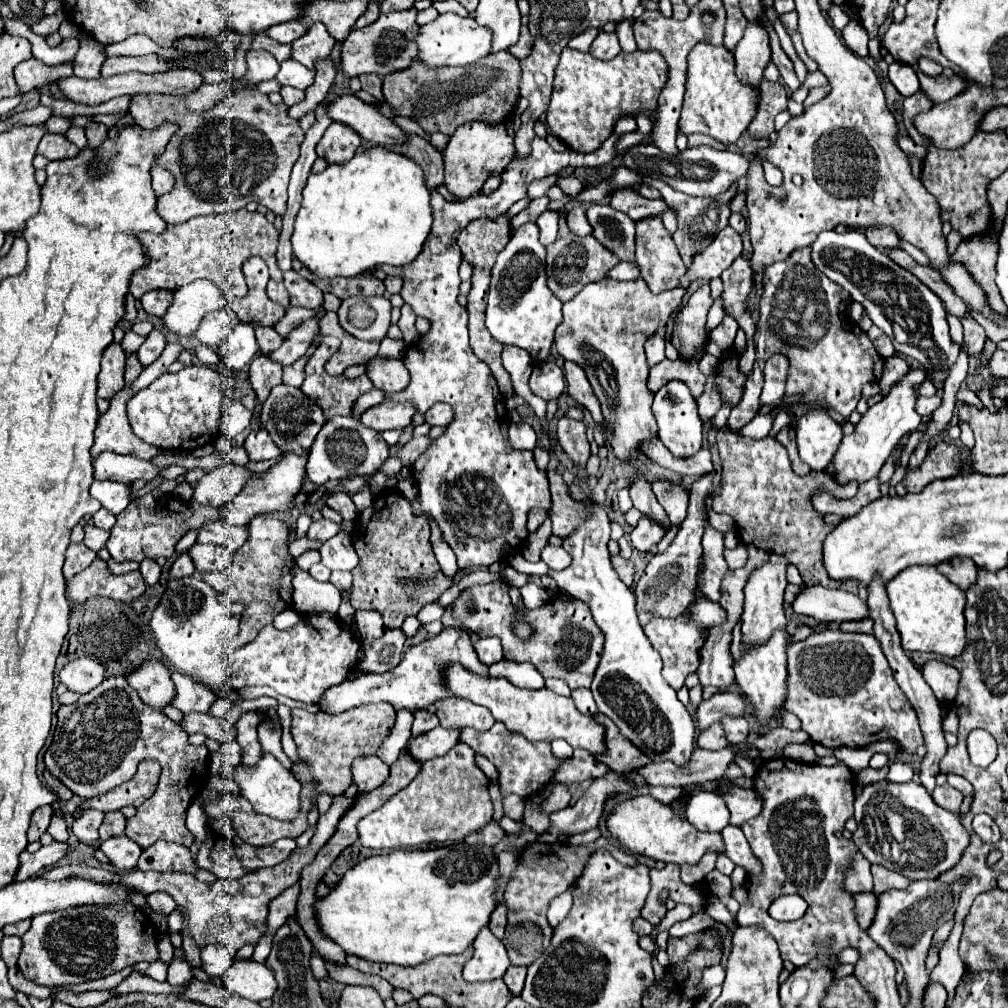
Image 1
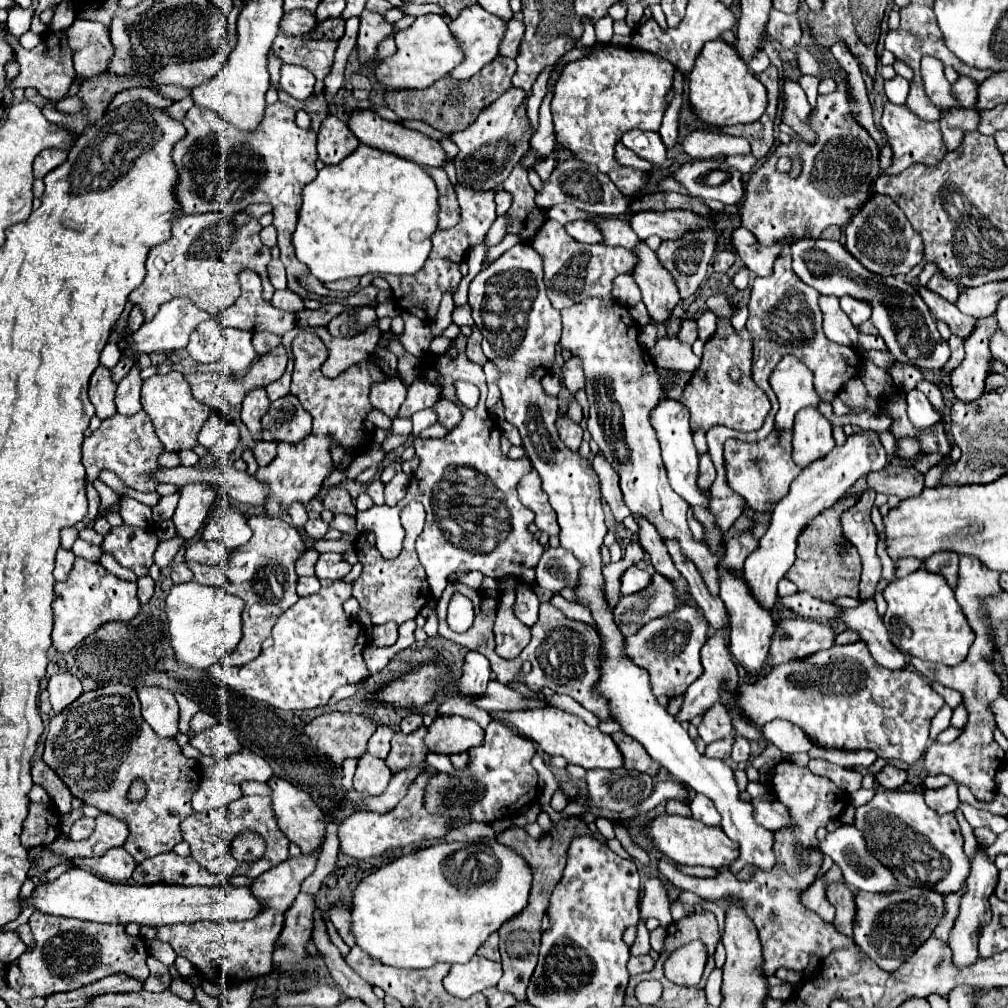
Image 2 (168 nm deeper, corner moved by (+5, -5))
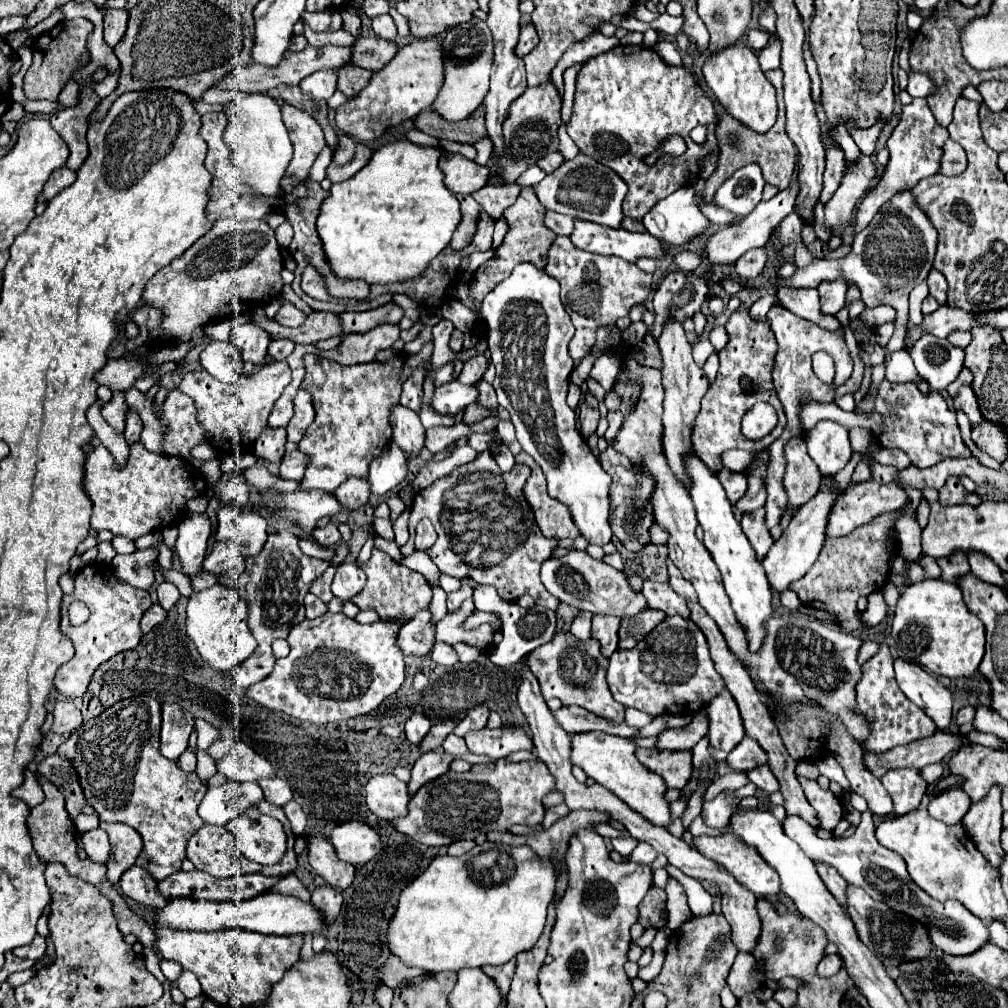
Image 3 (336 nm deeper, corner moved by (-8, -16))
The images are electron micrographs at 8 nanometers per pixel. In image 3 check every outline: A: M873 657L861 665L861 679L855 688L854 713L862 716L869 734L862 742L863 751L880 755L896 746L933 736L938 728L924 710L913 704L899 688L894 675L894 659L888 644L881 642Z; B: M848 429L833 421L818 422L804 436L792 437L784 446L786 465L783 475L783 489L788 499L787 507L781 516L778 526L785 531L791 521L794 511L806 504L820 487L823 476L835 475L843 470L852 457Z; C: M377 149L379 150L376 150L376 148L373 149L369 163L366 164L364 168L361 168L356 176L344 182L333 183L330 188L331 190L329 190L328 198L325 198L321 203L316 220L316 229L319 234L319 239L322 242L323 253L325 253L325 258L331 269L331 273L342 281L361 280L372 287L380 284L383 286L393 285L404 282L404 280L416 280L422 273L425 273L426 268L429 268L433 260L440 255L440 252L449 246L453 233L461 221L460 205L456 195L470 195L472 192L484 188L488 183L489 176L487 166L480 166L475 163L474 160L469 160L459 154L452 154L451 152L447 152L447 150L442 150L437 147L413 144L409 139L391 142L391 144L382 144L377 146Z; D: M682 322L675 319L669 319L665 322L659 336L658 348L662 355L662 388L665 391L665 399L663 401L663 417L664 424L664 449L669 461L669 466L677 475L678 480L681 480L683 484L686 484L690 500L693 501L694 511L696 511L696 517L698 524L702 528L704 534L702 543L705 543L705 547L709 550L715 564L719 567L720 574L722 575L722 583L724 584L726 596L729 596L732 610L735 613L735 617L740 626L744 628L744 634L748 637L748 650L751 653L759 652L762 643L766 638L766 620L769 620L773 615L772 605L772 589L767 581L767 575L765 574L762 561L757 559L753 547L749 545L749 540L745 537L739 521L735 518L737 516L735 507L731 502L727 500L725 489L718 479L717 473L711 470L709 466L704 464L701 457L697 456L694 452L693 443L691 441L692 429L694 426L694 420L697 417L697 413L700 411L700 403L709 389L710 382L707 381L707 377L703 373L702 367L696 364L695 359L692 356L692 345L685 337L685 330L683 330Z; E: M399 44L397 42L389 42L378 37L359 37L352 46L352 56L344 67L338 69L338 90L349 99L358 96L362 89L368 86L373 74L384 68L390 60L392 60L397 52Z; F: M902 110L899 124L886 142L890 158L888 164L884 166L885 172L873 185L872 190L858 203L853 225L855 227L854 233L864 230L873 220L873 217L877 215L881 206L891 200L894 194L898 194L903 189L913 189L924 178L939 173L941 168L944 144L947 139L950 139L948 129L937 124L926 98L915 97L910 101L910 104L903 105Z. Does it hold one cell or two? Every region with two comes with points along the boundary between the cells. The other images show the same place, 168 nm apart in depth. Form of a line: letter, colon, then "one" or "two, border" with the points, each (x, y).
A: one
B: two, border (803, 436), (810, 459), (823, 475)
C: two, border (439, 149), (437, 164), (443, 175), (443, 183), (455, 195)
D: two, border (691, 449), (683, 457), (683, 469), (688, 477), (688, 487)
E: two, border (347, 63), (353, 63), (374, 72)
F: one

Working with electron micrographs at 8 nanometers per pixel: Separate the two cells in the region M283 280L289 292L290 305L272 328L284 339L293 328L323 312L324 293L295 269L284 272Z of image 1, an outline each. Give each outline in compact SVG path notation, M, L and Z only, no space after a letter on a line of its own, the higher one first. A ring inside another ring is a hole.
M295 269L284 272L283 280L289 292L290 306L323 312L323 292L313 282L297 273Z
M289 305L289 308L286 308L285 315L272 328L284 339L293 328L306 322L306 320L310 320L310 318L314 318L318 313L318 311L308 310L308 308Z

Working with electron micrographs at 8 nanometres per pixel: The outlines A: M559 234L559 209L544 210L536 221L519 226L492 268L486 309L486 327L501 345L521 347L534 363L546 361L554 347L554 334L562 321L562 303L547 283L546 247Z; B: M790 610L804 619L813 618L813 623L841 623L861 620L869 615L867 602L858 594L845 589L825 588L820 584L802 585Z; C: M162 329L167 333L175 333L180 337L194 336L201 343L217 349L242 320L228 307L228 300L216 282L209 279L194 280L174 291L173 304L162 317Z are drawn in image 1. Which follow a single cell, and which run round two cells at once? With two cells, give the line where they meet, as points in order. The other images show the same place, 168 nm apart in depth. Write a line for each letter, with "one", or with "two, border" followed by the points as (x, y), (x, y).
A: two, border (536, 221), (539, 241), (545, 247)
B: one
C: two, border (227, 307), (210, 311), (198, 324), (193, 335)

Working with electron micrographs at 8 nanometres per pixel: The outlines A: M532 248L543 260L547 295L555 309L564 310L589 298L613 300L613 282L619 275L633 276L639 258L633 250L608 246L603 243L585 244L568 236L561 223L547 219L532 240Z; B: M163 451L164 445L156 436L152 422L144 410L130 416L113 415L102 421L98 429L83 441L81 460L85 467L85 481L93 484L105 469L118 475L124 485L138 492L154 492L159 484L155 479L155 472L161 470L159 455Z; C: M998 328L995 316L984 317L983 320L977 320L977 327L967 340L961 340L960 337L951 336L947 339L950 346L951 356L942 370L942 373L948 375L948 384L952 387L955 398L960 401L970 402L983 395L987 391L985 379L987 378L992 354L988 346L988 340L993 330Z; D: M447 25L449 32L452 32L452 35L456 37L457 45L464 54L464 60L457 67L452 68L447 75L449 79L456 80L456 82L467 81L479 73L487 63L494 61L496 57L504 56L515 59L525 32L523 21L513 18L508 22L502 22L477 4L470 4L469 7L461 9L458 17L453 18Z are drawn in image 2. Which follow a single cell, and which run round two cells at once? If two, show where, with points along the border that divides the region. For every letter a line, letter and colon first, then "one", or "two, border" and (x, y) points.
A: one
B: one
C: two, border (964, 340), (963, 359), (948, 375)
D: two, border (507, 22), (498, 47), (499, 55)

